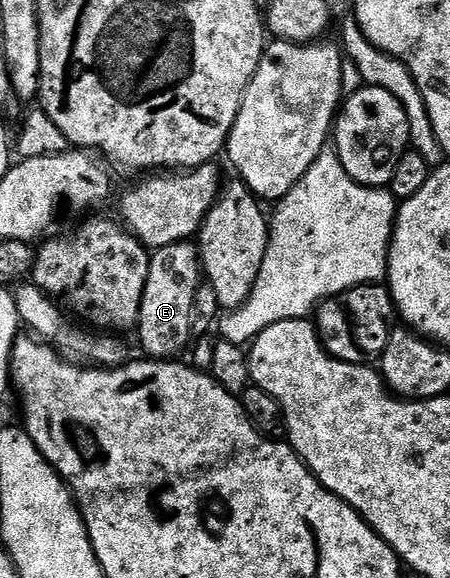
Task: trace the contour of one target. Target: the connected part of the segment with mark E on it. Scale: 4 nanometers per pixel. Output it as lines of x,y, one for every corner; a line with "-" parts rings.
182,241
167,245
156,252
155,261
150,262
147,285
137,318
135,336
150,359
172,360
186,350
191,343
191,305
195,301
197,288
203,282
203,268
199,262
197,248
192,242

